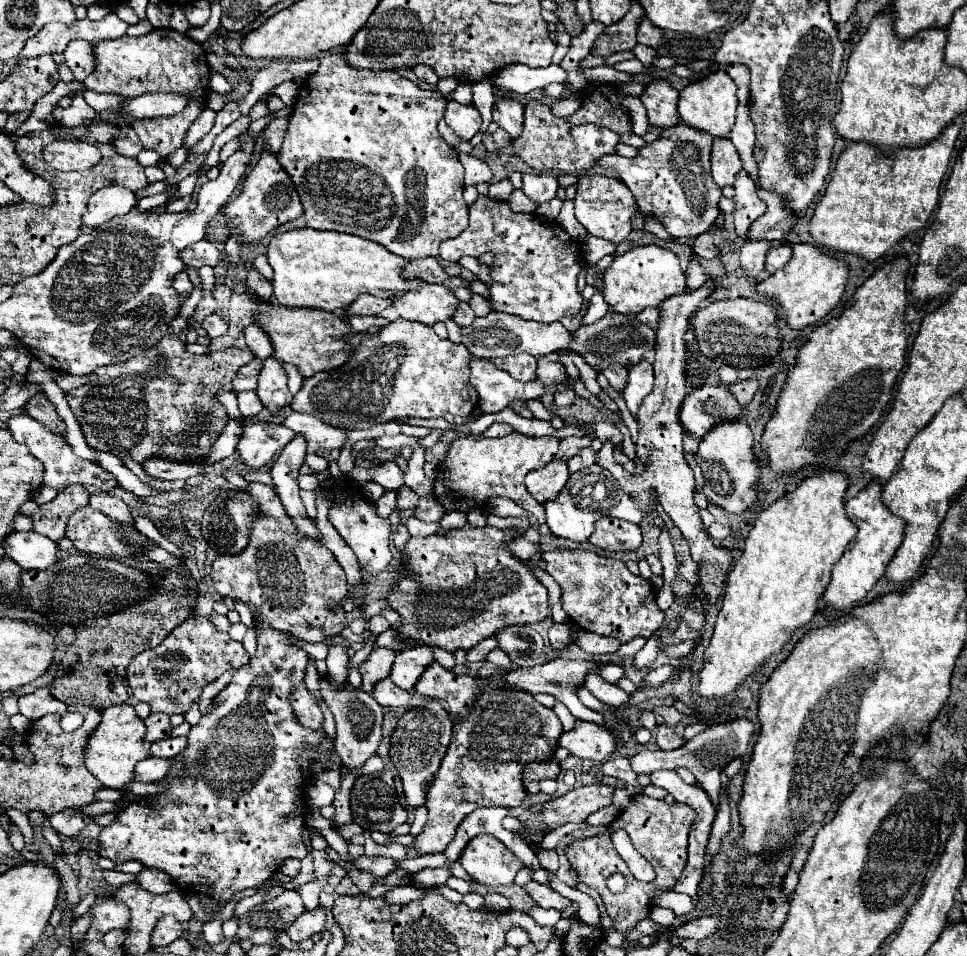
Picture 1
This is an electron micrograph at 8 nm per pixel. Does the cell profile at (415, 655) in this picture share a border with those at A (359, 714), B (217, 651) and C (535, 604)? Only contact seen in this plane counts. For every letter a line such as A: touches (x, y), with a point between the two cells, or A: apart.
A: apart
B: apart
C: touches (424, 645)

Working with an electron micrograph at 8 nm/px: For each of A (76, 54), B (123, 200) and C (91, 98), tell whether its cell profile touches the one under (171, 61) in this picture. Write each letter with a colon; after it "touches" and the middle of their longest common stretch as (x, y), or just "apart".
A: touches (95, 62)
B: apart
C: touches (106, 93)

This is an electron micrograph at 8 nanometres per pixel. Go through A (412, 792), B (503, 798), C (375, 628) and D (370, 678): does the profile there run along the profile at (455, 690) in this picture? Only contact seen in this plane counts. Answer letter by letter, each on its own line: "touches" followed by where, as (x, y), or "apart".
A: touches (446, 707)
B: touches (470, 706)
C: apart
D: apart

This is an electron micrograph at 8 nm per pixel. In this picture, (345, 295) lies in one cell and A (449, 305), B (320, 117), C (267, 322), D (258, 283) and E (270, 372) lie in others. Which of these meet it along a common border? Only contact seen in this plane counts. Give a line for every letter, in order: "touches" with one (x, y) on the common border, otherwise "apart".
A: touches (407, 291)
B: touches (360, 237)
C: touches (305, 308)
D: touches (272, 292)
E: apart

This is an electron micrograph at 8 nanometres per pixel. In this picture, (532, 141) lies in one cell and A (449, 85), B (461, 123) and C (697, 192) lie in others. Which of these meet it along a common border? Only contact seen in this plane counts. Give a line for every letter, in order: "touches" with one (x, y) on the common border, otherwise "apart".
A: apart
B: apart
C: touches (603, 156)

